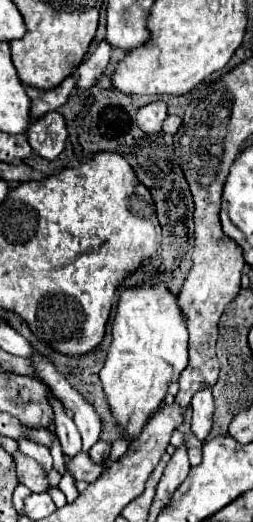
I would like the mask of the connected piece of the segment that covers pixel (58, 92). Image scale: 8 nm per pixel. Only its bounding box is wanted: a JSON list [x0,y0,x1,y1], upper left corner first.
[27,76,75,122]

